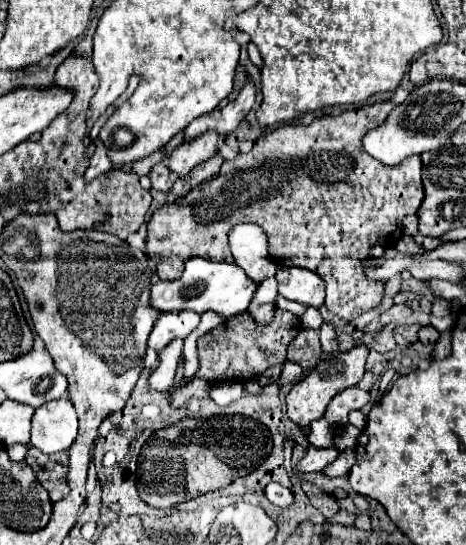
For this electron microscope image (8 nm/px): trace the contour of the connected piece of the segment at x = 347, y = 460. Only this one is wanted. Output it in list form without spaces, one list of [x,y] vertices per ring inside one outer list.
[[[348,447],[348,449],[344,449],[344,451],[340,453],[340,457],[338,457],[334,463],[330,463],[330,465],[324,469],[324,473],[330,475],[330,477],[348,475],[348,471],[350,471],[352,465],[354,465],[354,461],[356,461],[356,451],[354,451],[354,447]]]

